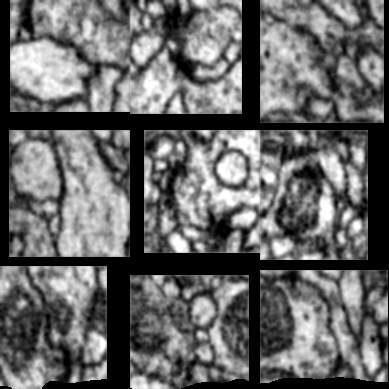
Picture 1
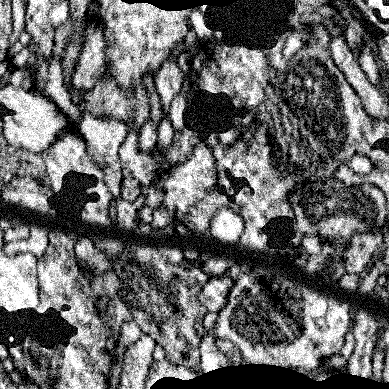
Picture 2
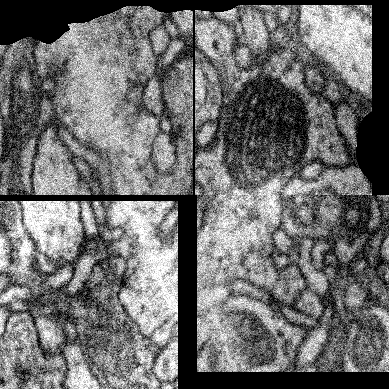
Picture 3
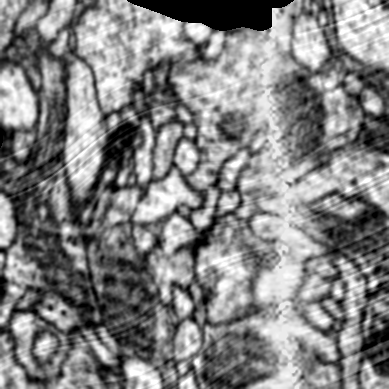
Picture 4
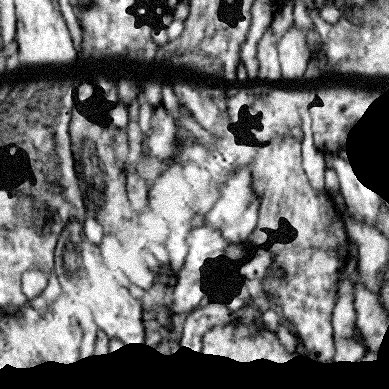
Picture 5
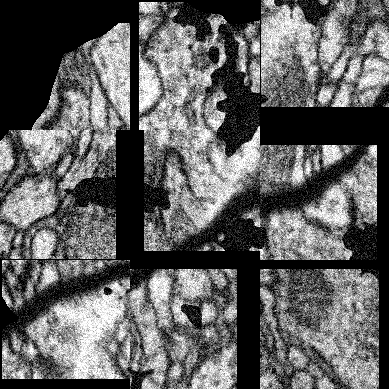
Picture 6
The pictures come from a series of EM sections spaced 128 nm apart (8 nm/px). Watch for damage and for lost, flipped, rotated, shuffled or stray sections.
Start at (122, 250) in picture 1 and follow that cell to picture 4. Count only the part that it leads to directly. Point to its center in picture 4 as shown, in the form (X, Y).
(86, 140)

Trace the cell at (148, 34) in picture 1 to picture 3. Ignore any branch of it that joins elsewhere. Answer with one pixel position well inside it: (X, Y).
(164, 155)

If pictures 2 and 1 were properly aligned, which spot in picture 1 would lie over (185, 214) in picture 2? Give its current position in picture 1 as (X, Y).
(195, 160)

